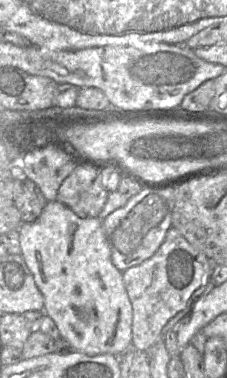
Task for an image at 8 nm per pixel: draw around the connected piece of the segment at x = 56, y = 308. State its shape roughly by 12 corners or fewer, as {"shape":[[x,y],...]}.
{"shape":[[59,201],[18,228],[44,313],[75,351],[132,347],[103,221]]}

